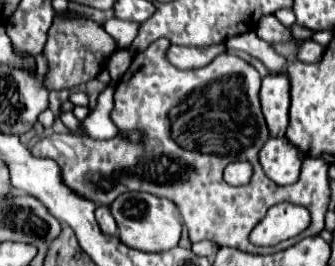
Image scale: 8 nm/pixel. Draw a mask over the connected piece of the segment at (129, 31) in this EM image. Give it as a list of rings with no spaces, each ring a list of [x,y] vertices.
[[[109,18],[103,28],[107,28],[107,32],[113,36],[113,40],[117,42],[117,50],[123,50],[123,48],[129,48],[131,42],[135,40],[137,36],[137,28],[139,24],[135,22],[123,22],[119,18]]]

